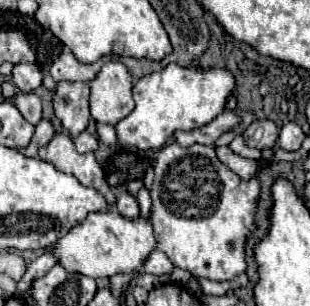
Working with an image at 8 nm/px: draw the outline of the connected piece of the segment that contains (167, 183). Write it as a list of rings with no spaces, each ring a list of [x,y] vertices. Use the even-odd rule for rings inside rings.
[[[177,143],[165,145],[155,159],[155,181],[151,193],[151,223],[159,241],[159,249],[179,267],[195,277],[207,277],[213,281],[227,281],[245,271],[245,239],[253,229],[255,203],[259,197],[259,181],[239,179],[227,165],[223,165],[213,147],[191,145],[179,147]]]

